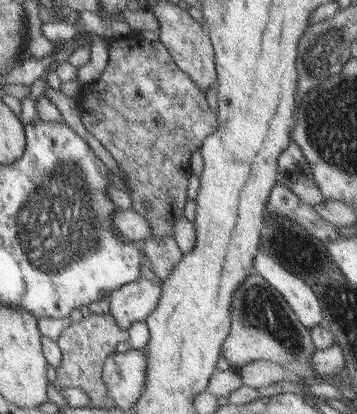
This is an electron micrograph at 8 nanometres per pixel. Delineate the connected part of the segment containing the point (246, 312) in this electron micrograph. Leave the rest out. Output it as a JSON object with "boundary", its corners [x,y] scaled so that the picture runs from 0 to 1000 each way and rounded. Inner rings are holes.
{"boundary":[[[714,657],[661,696],[650,715],[647,787],[622,838],[622,860],[650,894],[703,872],[745,870],[793,884],[829,915],[885,903],[868,884],[885,843],[866,800],[835,778],[784,710]]]}

